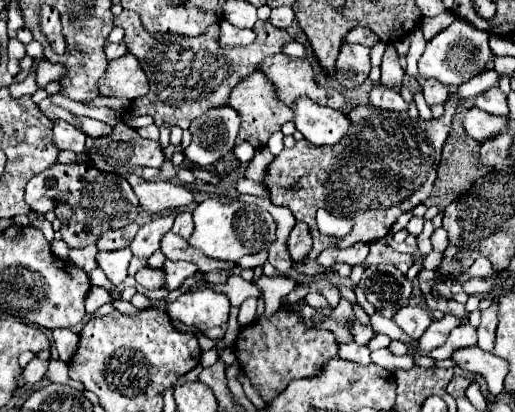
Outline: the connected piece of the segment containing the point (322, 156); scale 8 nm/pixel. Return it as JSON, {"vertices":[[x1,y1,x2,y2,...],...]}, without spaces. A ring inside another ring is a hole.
{"vertices":[[448,98,444,104,444,116,430,122,414,122,406,112,396,114,388,110,376,110,374,106,356,106,346,112,352,118,352,130,344,142,334,146,312,146,308,142,298,142,294,148,284,148,274,158,274,162,268,166,268,176,264,182,272,192,270,200,276,206,290,208,296,220,310,224,310,234,314,238,310,256,304,262,294,262,294,268,300,274,318,276,322,272,330,272,316,262,316,256,332,242,336,242,340,248,348,248,356,242,376,242,390,232,392,224,402,212,412,210,416,204,430,196,456,104,456,98],[294,182,302,186,298,192,290,190],[318,208,328,208,334,214,352,216,354,230,344,238,330,238,320,234,316,228]]}

